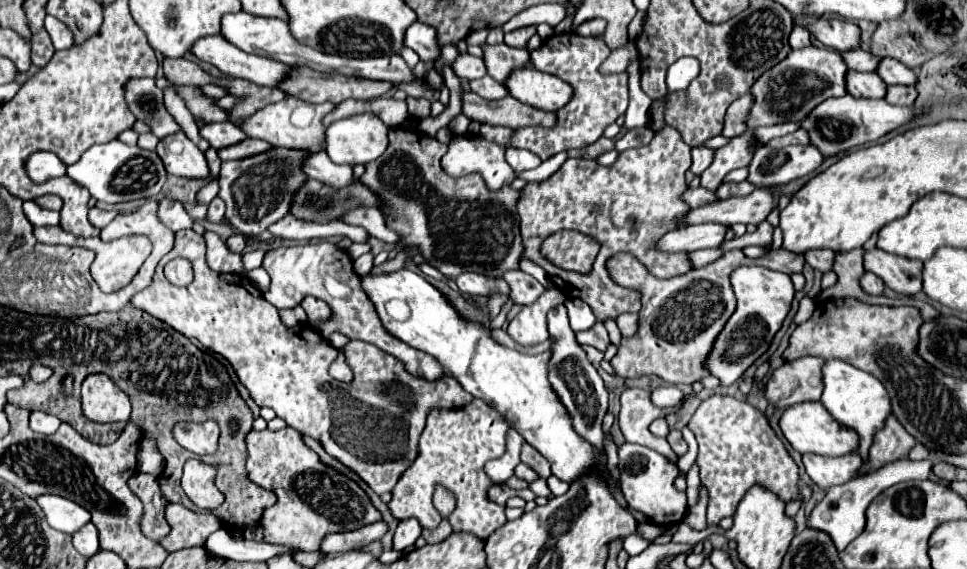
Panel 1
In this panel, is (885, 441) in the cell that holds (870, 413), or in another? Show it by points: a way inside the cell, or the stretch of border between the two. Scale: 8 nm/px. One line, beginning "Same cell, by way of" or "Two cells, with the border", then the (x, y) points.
Two cells, with the border (865, 463), (868, 462), (869, 449), (871, 448), (874, 436), (876, 436), (876, 432), (884, 426), (885, 419), (892, 414)

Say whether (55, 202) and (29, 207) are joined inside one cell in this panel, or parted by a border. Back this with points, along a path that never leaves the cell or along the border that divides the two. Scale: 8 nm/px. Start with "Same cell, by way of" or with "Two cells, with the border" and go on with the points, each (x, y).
Two cells, with the border (35, 200), (35, 203), (37, 203), (37, 205), (40, 205), (45, 209), (60, 212)

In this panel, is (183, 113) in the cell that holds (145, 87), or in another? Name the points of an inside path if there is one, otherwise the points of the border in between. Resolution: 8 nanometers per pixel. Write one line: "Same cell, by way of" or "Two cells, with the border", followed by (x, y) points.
Two cells, with the border (163, 90), (165, 107), (169, 110), (169, 113), (173, 115), (175, 121), (178, 121), (181, 124), (181, 127)

